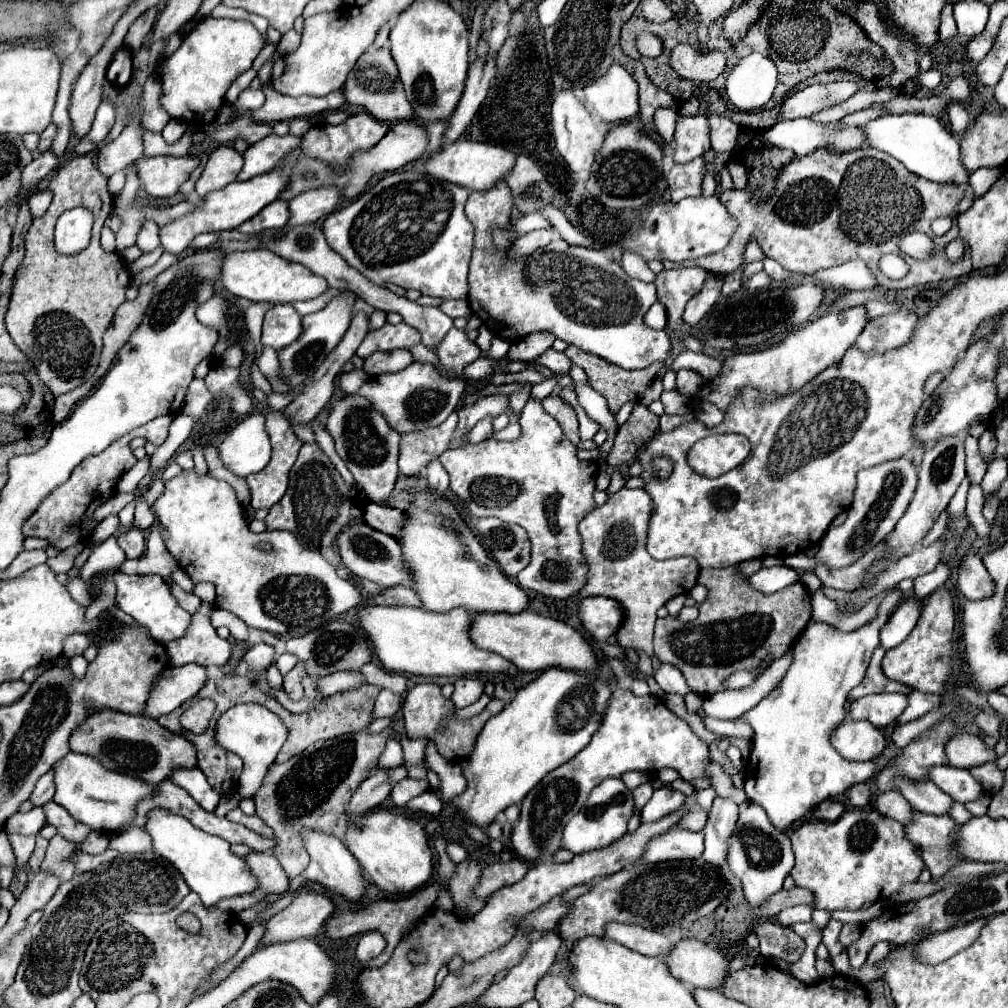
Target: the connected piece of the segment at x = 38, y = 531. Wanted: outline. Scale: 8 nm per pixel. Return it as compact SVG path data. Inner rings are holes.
M160 416L152 422L124 434L120 440L114 440L98 456L90 456L82 464L78 464L78 468L74 468L72 476L64 484L60 484L54 492L50 492L50 496L38 506L38 510L25 521L22 527L24 536L46 538L56 548L68 548L68 546L76 544L78 540L86 540L90 536L90 530L94 528L94 522L92 522L94 510L114 496L116 484L122 478L122 474L136 464L136 458L134 458L128 442L136 436L142 436L148 442L152 442L154 446L160 446L168 436L168 426L170 426L172 418L174 416Z

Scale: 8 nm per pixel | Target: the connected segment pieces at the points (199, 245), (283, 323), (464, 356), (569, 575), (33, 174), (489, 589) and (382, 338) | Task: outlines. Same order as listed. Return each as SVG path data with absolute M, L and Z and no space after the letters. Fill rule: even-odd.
M206 232L206 234L200 234L200 236L196 236L196 238L192 240L190 248L192 248L192 250L202 250L202 248L206 248L206 246L214 244L216 240L218 240L218 238L216 238L216 234L212 234L212 232Z
M276 304L264 316L262 344L272 348L284 348L292 344L302 332L300 316L290 304Z
M450 328L444 340L434 348L434 352L440 358L440 364L450 372L450 376L458 380L466 380L464 368L482 354L480 348L472 340L468 340L466 332L458 328Z
M528 398L522 416L520 416L522 436L514 442L500 442L500 440L484 440L480 444L466 444L456 450L446 450L440 456L442 466L450 474L450 488L452 492L462 498L470 512L478 518L496 516L500 520L512 520L520 524L532 542L532 558L530 564L516 576L518 584L524 590L534 590L548 598L568 598L578 594L578 590L586 584L586 560L580 552L580 534L576 530L582 516L594 510L592 492L596 488L596 472L598 464L592 460L580 460L576 456L576 446L572 446L564 434L560 424L544 412L540 400Z
M52 150L42 152L36 156L22 172L22 194L28 194L48 172L56 170L60 166L60 156L56 156Z
M420 490L412 494L410 506L404 510L404 522L400 526L400 538L398 544L402 548L402 560L406 562L412 578L412 590L420 596L422 606L432 612L448 612L450 608L462 606L468 612L522 612L528 606L526 592L516 586L504 572L498 568L498 564L486 554L478 538L472 534L472 530L466 526L466 522L456 512L454 504L448 500L444 502L442 496L438 496L432 490Z
M384 324L380 330L366 334L364 342L358 346L358 356L368 358L378 350L396 350L396 348L410 348L420 342L420 332L408 324Z

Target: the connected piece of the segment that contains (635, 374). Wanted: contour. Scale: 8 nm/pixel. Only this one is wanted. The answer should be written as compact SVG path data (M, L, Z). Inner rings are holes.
M568 346L568 348L566 348L566 356L572 358L572 362L585 371L586 376L588 376L588 386L606 398L610 412L618 412L618 410L620 410L626 402L630 402L630 400L640 400L642 394L644 394L644 390L646 390L646 388L652 384L652 380L656 378L658 370L664 368L664 362L654 362L654 364L650 364L648 368L628 370L627 374L627 370L615 364L610 364L610 362L606 362L604 358L598 358L596 354L584 352L584 350L576 348L576 346Z

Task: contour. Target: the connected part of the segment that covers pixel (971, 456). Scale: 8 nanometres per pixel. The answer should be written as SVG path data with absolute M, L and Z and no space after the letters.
M966 436L966 472L970 476L970 482L982 482L982 476L986 474L986 462L980 458L978 452L978 438L976 436Z

